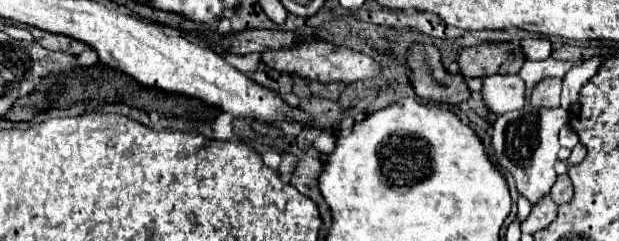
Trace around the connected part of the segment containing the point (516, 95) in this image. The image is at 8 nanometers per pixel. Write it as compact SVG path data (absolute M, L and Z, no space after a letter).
M488 76L482 86L482 100L494 114L520 110L526 104L526 84L516 76Z

